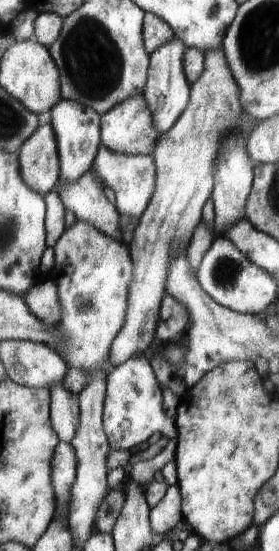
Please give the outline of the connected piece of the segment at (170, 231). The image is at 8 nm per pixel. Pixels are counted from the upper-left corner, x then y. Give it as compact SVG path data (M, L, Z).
M222 47L205 50L204 68L200 78L191 85L190 102L186 110L179 116L170 131L165 132L158 140L158 146L152 151L155 164L155 189L146 207L139 216L139 221L133 239L129 246L130 253L135 264L133 280L129 289L129 308L126 316L126 324L111 344L110 356L115 368L128 362L132 357L145 353L150 346L155 332L158 330L159 312L162 310L163 296L166 294L167 272L169 264L190 243L191 236L202 222L202 206L213 194L217 159L226 142L241 141L246 145L250 133L259 126L260 120L249 115L241 105L241 90L233 76L233 70L229 65L228 56Z

